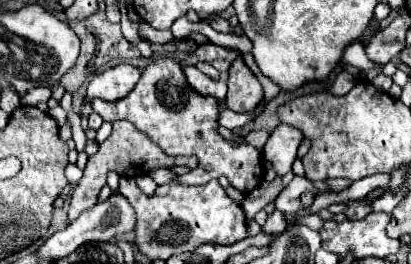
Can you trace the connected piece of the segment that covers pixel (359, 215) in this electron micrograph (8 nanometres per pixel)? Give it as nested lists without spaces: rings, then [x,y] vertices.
[[[365,199],[353,201],[351,203],[348,203],[347,206],[347,220],[362,220],[372,212],[371,202],[366,202]]]

